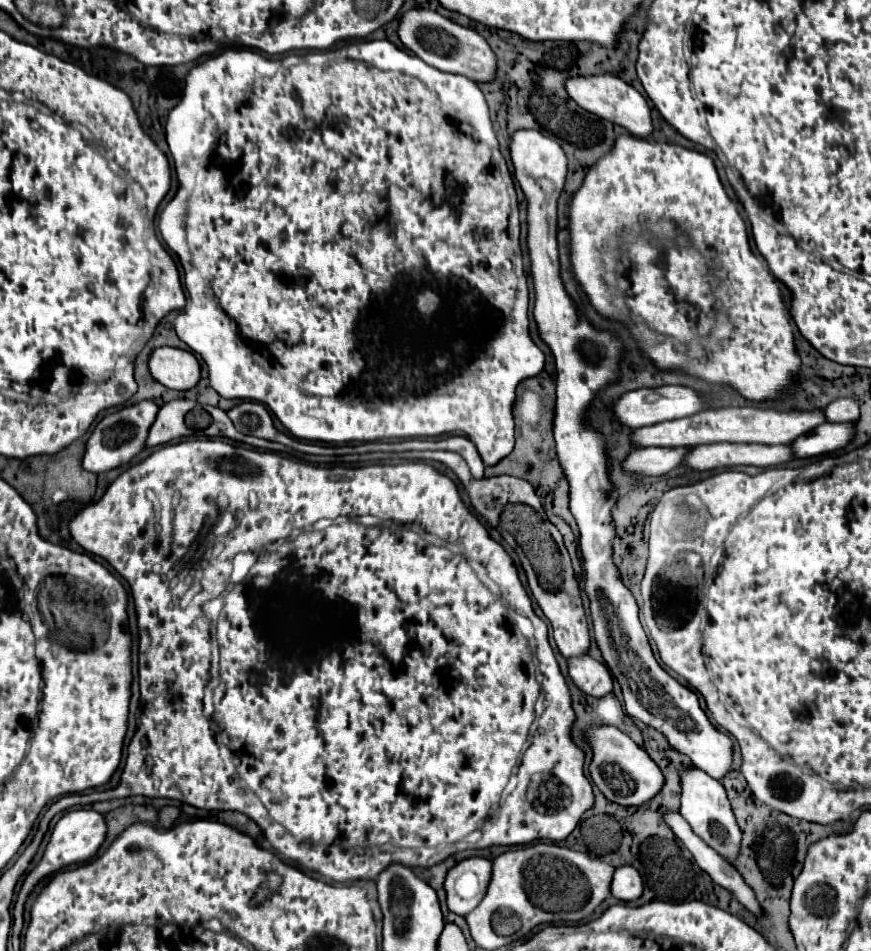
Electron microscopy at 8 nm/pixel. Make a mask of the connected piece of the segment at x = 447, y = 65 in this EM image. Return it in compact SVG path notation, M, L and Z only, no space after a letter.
M412 9L402 15L400 29L398 29L400 41L406 49L410 49L414 55L418 55L428 65L446 71L446 73L458 73L464 75L476 83L492 83L496 79L498 59L488 41L484 37L470 29L462 27L446 17L440 17L436 11L424 11L424 9Z

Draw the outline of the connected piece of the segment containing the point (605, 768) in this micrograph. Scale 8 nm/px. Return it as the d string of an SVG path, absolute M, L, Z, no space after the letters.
M600 725L588 729L586 737L594 751L594 759L590 763L590 775L606 799L618 805L642 805L660 793L666 781L660 767L626 733L622 733L616 727Z

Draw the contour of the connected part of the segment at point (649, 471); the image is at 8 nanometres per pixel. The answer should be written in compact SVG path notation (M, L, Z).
M648 447L634 451L624 461L624 469L642 475L666 475L668 471L680 467L684 457L692 451L692 447Z

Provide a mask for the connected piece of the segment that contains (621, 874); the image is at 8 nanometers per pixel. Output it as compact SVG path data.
M618 867L612 881L612 895L620 901L636 901L644 891L644 881L634 867Z

